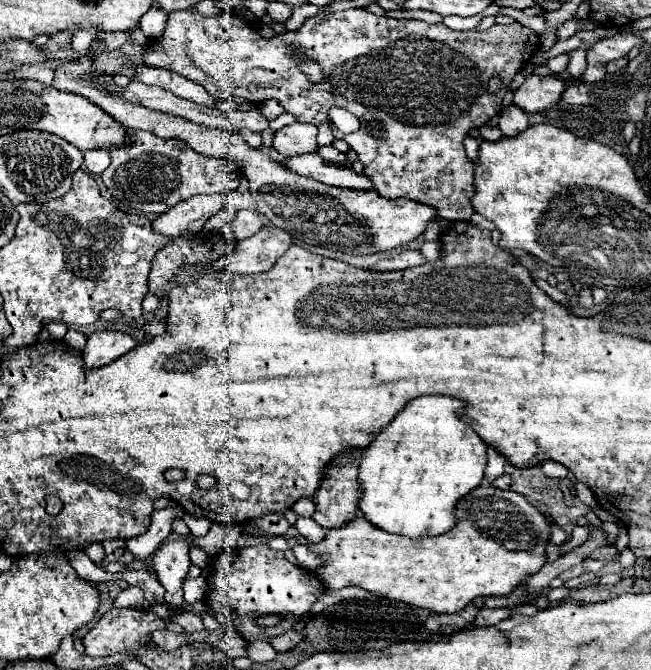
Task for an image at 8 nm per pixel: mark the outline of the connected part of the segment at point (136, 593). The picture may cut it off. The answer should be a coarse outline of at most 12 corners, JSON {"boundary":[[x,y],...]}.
{"boundary":[[140,587],[124,589],[114,607],[148,609]]}

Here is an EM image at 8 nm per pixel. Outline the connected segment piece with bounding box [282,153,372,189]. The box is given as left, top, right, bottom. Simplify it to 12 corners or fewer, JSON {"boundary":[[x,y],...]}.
{"boundary":[[316,153],[286,157],[296,175],[326,185],[372,189],[366,175]]}

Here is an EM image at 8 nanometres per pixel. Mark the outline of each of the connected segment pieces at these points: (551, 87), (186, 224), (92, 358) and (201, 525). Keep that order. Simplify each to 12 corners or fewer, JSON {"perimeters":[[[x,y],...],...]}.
{"perimeters":[[[556,73],[524,79],[514,103],[526,113],[556,105],[566,81]],[[230,193],[196,195],[154,219],[154,229],[176,237],[202,231],[226,207]],[[96,331],[82,351],[88,369],[104,367],[138,343],[122,331]],[[184,515],[190,533],[204,537],[210,525],[208,519]]]}

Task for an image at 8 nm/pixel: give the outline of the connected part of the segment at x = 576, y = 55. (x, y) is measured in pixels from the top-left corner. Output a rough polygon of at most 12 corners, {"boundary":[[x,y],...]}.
{"boundary":[[572,50],[568,71],[578,79],[587,66],[586,50]]}

